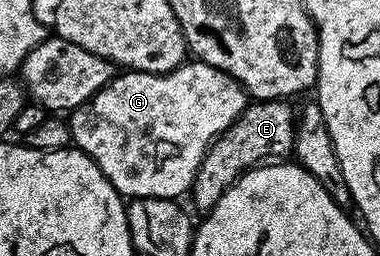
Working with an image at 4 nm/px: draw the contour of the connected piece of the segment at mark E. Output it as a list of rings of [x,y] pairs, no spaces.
[[[284,99],[259,100],[250,103],[241,111],[241,116],[235,123],[210,144],[195,174],[191,189],[193,204],[201,214],[210,212],[219,202],[219,198],[223,198],[226,190],[244,172],[266,163],[270,158],[285,158],[292,153],[297,126],[295,108],[289,104],[292,103]]]

